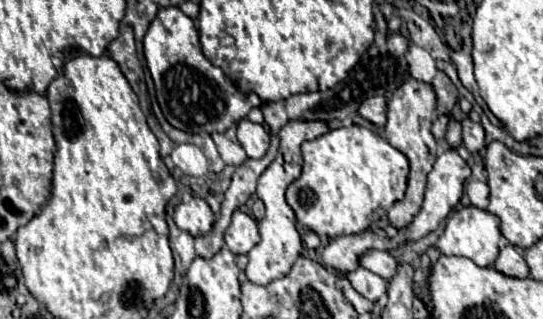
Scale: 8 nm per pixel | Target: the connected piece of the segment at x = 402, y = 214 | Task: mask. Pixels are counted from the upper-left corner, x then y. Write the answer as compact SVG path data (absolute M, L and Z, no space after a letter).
M406 79L402 87L396 89L392 95L392 101L388 103L388 123L386 123L386 139L400 149L408 161L410 161L410 177L408 177L408 189L406 197L400 203L394 203L392 209L388 211L388 221L396 229L404 229L412 223L412 219L420 213L422 201L424 201L424 191L426 191L426 175L432 169L432 163L436 161L436 141L430 133L432 127L432 117L436 109L436 95L430 85Z

